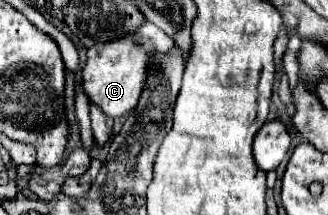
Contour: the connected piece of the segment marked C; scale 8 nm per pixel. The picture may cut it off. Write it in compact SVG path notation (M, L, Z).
M144 23L144 27L136 35L90 47L86 53L86 63L82 65L82 91L86 93L90 105L96 105L104 115L112 119L132 111L138 103L150 57L154 55L154 51L166 53L170 47L170 37L152 23Z

